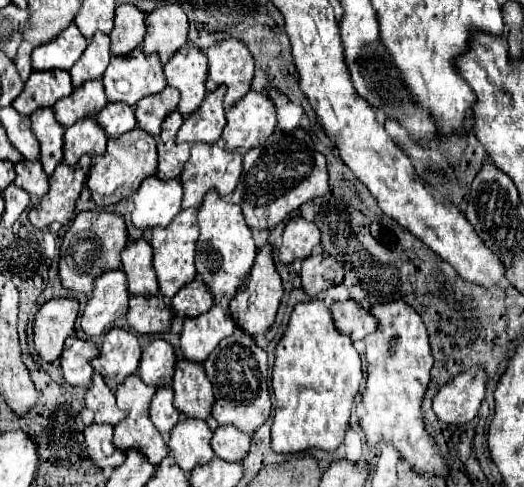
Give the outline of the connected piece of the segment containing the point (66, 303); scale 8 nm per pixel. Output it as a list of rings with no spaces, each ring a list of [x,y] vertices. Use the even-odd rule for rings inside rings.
[[[51,299],[35,315],[33,345],[39,357],[59,365],[65,339],[75,333],[79,303],[75,299]]]

